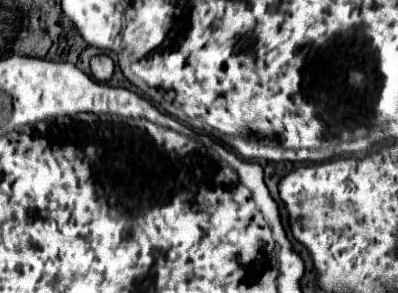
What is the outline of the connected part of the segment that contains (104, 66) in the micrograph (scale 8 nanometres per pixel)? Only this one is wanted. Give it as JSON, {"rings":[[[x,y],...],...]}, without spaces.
{"rings":[[[95,56],[91,60],[91,72],[101,82],[111,80],[111,76],[113,76],[113,60],[109,56]]]}

